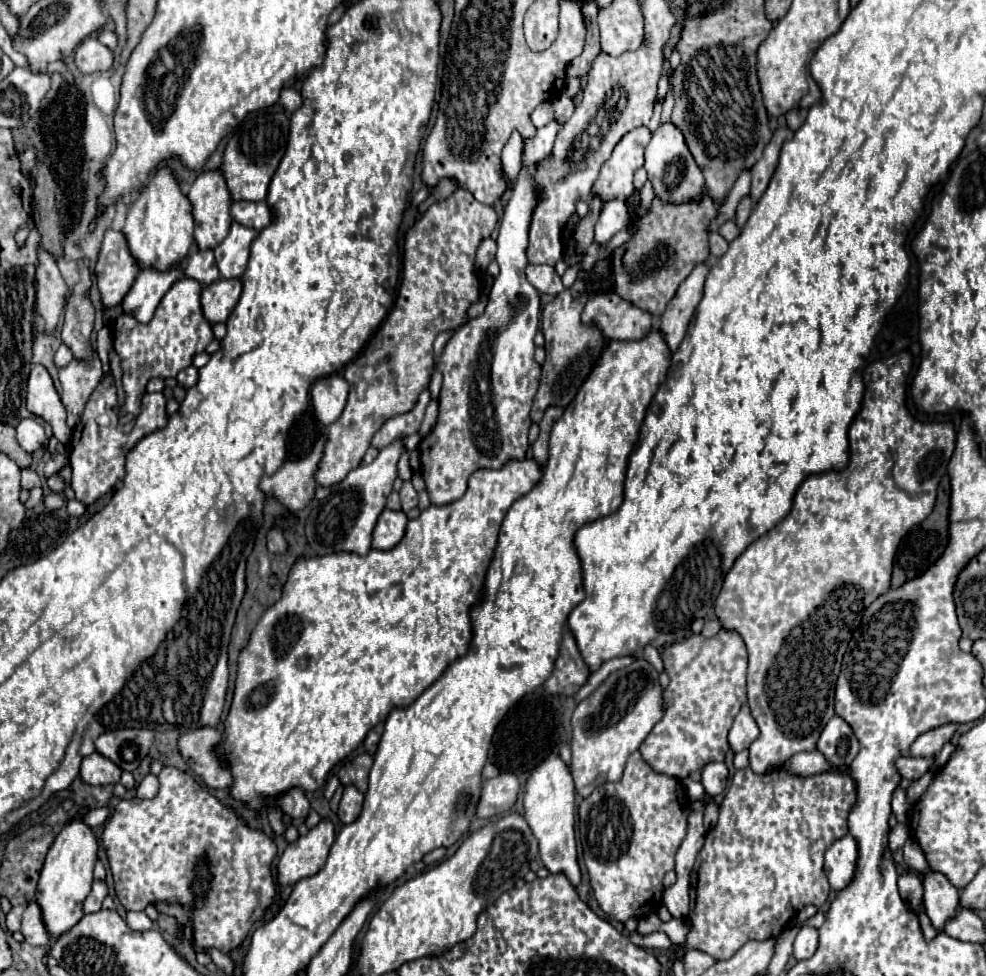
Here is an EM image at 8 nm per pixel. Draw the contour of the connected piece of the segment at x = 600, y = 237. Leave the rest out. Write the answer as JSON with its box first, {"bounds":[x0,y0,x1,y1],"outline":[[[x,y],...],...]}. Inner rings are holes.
{"bounds":[594,201,630,245],"outline":[[[608,201],[600,213],[600,219],[596,223],[596,235],[594,235],[594,241],[604,245],[608,243],[624,225],[626,221],[630,219],[628,215],[628,209],[626,209],[626,203],[624,201]]]}

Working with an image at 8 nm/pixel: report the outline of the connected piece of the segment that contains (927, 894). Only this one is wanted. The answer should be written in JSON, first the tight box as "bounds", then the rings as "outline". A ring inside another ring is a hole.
{"bounds":[922,871,960,929],"outline":[[[928,871],[922,879],[924,885],[924,907],[936,929],[942,929],[944,923],[956,915],[960,905],[958,889],[938,871]]]}

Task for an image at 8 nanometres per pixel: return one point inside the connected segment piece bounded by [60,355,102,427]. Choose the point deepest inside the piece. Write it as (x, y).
(79, 379)

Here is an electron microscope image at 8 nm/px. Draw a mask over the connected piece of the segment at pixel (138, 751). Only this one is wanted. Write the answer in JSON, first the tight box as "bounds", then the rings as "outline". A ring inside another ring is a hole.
{"bounds":[96,729,154,771],"outline":[[[120,729],[102,733],[96,739],[96,751],[116,763],[122,771],[134,771],[148,755],[154,743],[150,729]]]}

